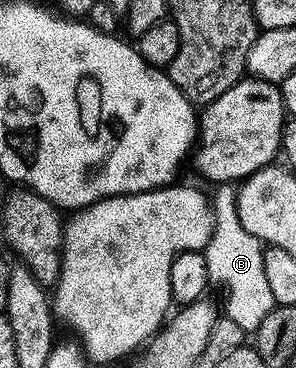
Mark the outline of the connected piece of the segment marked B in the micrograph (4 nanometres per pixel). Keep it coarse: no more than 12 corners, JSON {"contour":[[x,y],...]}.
{"contour":[[239,188],[215,191],[207,280],[248,335],[277,303],[266,247],[243,227]]}

